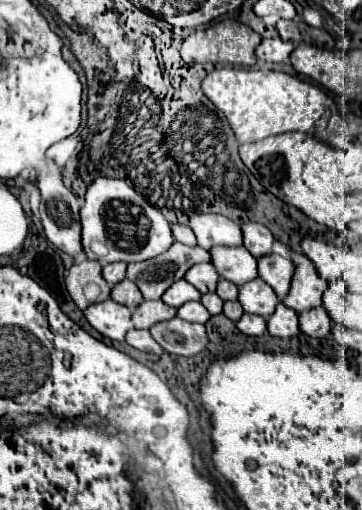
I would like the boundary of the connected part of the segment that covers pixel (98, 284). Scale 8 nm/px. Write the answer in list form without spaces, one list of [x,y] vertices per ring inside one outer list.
[[[82,260],[68,270],[66,288],[80,310],[86,310],[94,302],[110,298],[112,286],[102,276],[102,264],[94,260]]]

